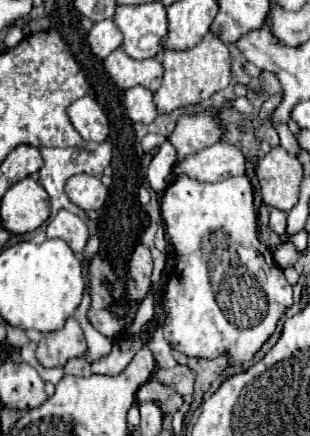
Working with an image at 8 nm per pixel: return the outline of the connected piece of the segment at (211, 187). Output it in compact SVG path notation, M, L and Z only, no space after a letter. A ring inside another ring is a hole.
M178 174L176 180L166 188L164 196L162 196L162 220L166 224L166 234L174 246L174 274L166 286L166 292L164 292L164 312L166 312L166 320L164 320L164 336L170 344L174 344L182 354L186 356L198 356L198 358L216 358L220 354L228 354L230 360L234 360L234 364L242 364L246 360L252 360L254 354L260 350L260 346L272 336L274 328L276 328L276 322L280 320L280 316L286 312L286 308L292 304L292 286L286 282L282 270L278 264L274 264L274 258L270 254L270 250L260 244L258 240L258 234L256 234L256 208L254 208L254 192L252 192L252 186L250 186L250 180L248 178L238 178L238 180L232 180L232 178L226 178L226 180L220 180L216 184L210 184L210 182L200 182L196 178L190 178L186 174Z

